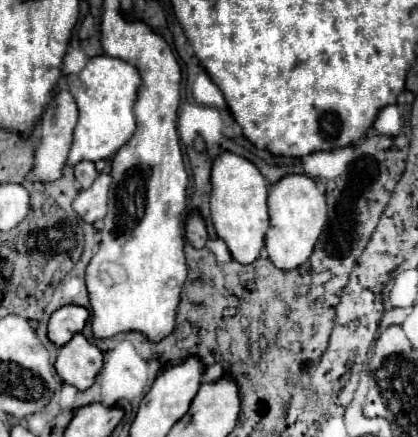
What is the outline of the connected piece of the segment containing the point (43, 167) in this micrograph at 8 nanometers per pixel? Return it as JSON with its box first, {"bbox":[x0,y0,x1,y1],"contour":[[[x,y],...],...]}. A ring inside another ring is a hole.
{"bbox":[26,89,78,183],"contour":[[[58,89],[58,95],[50,103],[50,107],[46,109],[46,115],[42,119],[42,137],[40,137],[40,143],[34,153],[34,167],[30,169],[26,179],[40,181],[40,183],[52,183],[62,177],[62,169],[66,165],[66,157],[68,157],[70,145],[72,145],[72,131],[76,127],[76,121],[78,121],[78,109],[76,109],[72,95],[68,91]]]}

